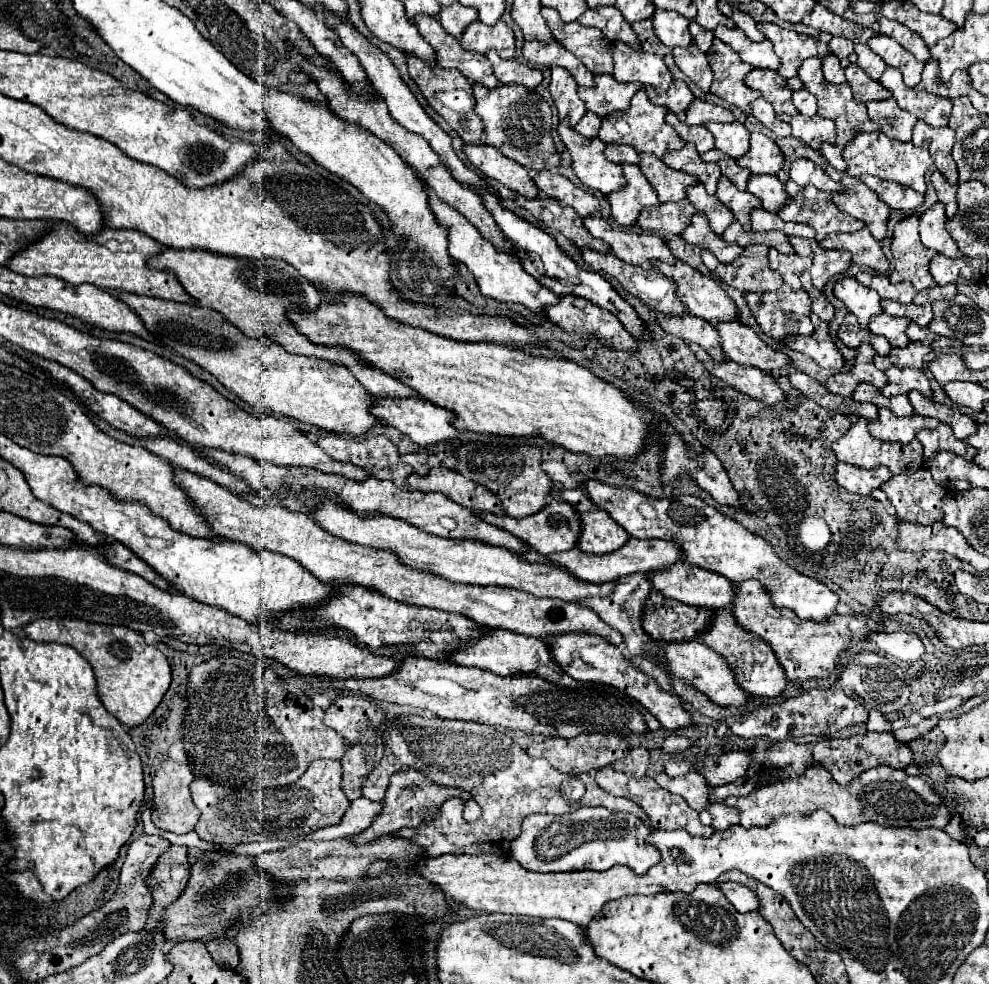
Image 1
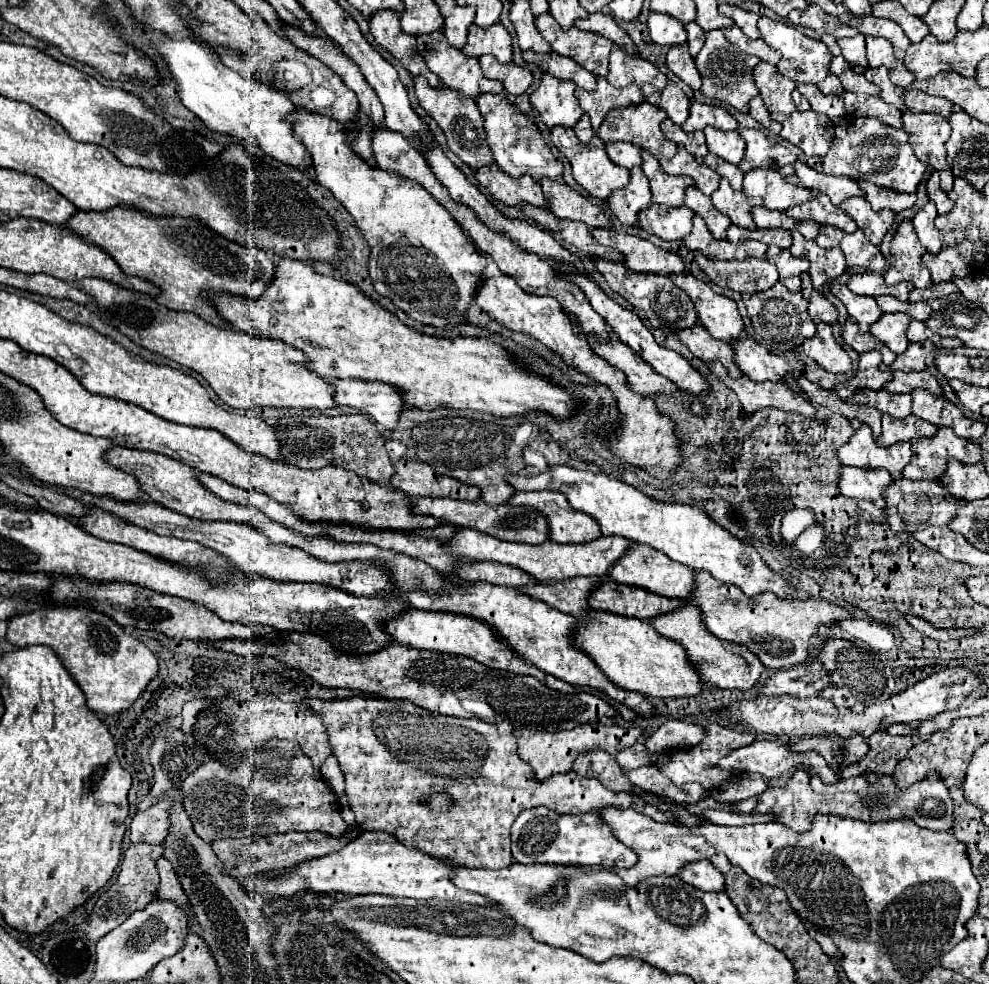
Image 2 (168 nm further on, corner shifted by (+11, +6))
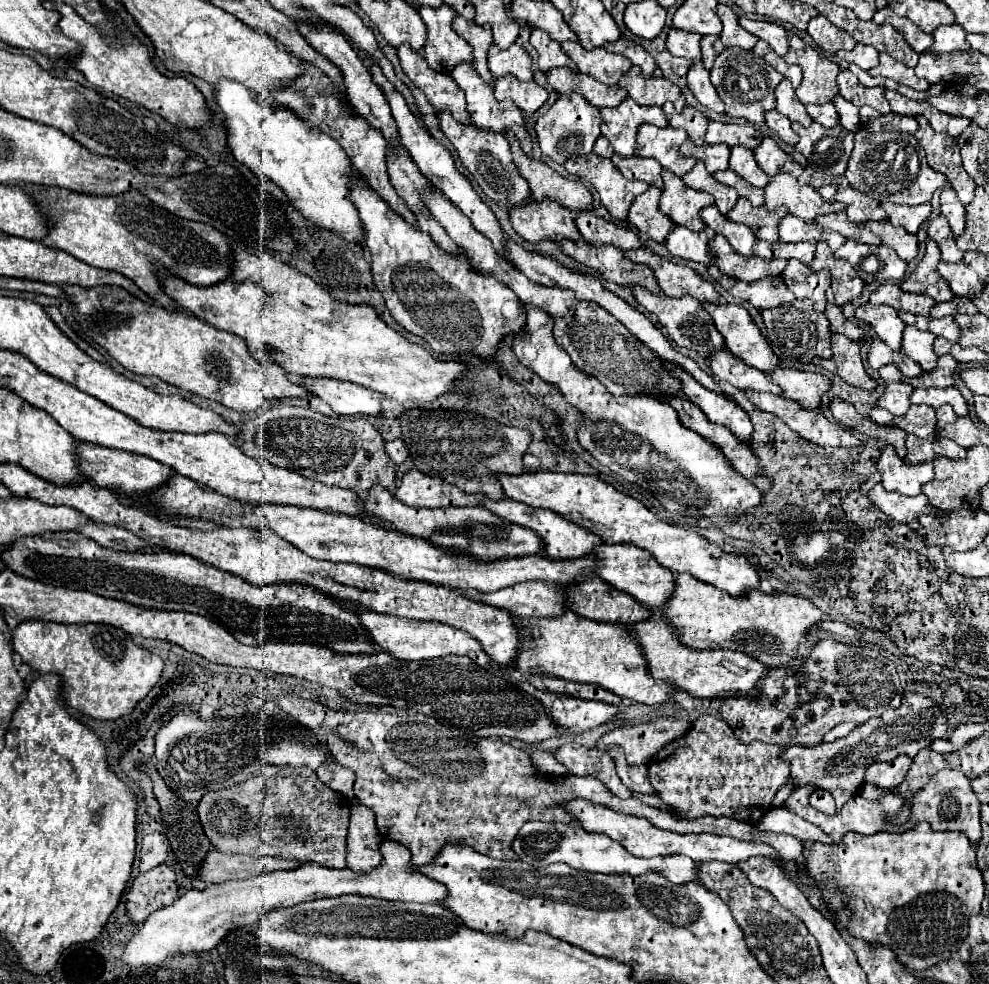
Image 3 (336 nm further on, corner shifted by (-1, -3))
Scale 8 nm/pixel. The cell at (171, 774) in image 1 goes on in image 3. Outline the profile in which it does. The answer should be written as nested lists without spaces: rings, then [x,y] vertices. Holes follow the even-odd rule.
[[[149,833],[143,837],[143,847],[141,847],[141,865],[139,873],[147,873],[149,869],[165,863],[167,855],[167,845],[163,843],[161,833]]]

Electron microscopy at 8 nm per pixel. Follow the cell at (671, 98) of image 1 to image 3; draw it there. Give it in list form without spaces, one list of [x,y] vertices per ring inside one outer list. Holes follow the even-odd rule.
[[[665,103],[665,105],[663,105],[663,111],[665,111],[671,127],[681,127],[681,129],[685,129],[685,131],[689,133],[689,139],[691,139],[695,145],[703,145],[703,143],[705,143],[703,137],[705,137],[709,119],[707,119],[701,111],[697,111],[695,107],[685,107],[681,113],[677,113],[671,103]]]

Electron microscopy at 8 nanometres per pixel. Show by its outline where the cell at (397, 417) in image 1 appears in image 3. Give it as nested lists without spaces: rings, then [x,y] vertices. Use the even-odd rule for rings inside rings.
[[[303,377],[299,379],[299,385],[303,385],[311,395],[323,399],[337,415],[373,415],[377,417],[381,413],[379,405],[379,393],[339,381],[339,379],[317,379],[317,377]]]

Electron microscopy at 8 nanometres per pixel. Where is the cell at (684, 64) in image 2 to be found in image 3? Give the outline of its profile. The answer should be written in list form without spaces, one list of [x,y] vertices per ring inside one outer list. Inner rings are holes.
[[[695,61],[695,63],[689,67],[687,85],[689,85],[691,93],[695,95],[695,99],[697,99],[703,107],[707,107],[707,109],[711,109],[711,111],[715,111],[715,113],[725,113],[725,105],[723,105],[723,101],[719,99],[713,83],[711,83],[711,79],[709,79],[709,71],[703,67],[701,61]]]

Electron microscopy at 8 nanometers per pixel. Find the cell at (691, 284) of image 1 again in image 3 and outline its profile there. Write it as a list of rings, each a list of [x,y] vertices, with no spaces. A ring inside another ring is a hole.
[[[705,303],[703,309],[713,317],[717,331],[725,337],[725,345],[735,357],[763,373],[773,373],[775,367],[779,367],[779,357],[771,351],[747,309],[739,305],[709,303]]]

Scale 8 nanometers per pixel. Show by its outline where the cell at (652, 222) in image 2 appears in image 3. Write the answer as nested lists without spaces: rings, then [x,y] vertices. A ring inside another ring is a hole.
[[[677,225],[669,233],[665,247],[675,257],[703,263],[709,267],[709,265],[713,265],[713,253],[709,247],[709,241],[713,241],[713,237],[715,237],[715,231],[709,227],[701,233],[695,233],[695,231],[689,231],[687,227]]]

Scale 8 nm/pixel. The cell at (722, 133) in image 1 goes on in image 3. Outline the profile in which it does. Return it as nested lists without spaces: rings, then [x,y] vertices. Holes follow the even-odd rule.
[[[733,147],[731,149],[729,167],[735,173],[739,173],[747,183],[751,183],[753,187],[765,189],[769,183],[769,177],[763,173],[763,169],[759,169],[757,161],[753,159],[753,151],[747,147]]]

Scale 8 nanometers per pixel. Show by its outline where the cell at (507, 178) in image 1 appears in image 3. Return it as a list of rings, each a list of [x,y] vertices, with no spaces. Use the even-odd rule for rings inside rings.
[[[531,201],[523,207],[513,207],[509,211],[513,229],[529,243],[541,243],[545,239],[549,241],[563,241],[569,239],[573,243],[581,243],[583,235],[579,235],[579,229],[573,219],[573,211],[565,209],[563,205],[557,205],[555,201]]]

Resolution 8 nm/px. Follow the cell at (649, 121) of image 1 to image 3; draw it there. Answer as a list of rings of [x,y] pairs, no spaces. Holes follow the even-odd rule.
[[[641,125],[635,155],[655,159],[663,169],[669,169],[675,175],[683,177],[697,163],[695,157],[683,157],[679,153],[679,145],[685,139],[687,139],[685,129],[673,129],[673,127],[659,129],[655,125]]]

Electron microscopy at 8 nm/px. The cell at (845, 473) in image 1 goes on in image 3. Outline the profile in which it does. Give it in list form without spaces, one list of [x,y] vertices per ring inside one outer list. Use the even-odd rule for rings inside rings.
[[[877,483],[871,491],[869,491],[869,499],[873,501],[875,507],[879,507],[885,515],[891,515],[895,521],[905,523],[905,525],[913,525],[919,521],[921,515],[933,515],[939,521],[945,521],[947,513],[933,509],[927,501],[925,495],[917,495],[917,497],[905,497],[899,493],[889,493],[883,489],[881,483]]]

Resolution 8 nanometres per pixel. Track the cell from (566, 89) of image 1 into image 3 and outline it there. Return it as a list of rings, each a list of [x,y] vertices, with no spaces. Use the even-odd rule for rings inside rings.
[[[573,93],[573,95],[561,95],[551,105],[551,109],[537,119],[535,131],[537,131],[537,139],[539,139],[543,155],[563,165],[571,157],[589,155],[593,151],[593,145],[597,137],[601,135],[599,125],[601,125],[599,111],[593,105],[589,105],[579,93]]]

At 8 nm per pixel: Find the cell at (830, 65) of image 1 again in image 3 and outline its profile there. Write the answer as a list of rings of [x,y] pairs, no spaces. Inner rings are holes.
[[[837,95],[837,97],[833,99],[833,105],[837,107],[837,113],[839,113],[841,125],[847,127],[851,133],[855,133],[857,127],[859,127],[859,109],[853,107],[849,101],[843,101],[841,95]]]

